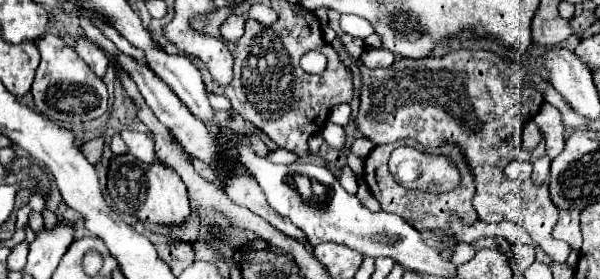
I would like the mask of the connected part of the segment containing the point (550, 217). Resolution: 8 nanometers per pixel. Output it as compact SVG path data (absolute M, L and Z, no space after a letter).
M455 50L443 58L395 60L393 66L379 70L369 70L359 62L359 70L361 82L379 82L379 90L361 92L359 112L355 116L355 126L361 136L369 138L375 146L391 144L401 138L413 138L425 148L453 142L465 154L475 178L477 192L473 208L479 220L515 222L523 226L555 262L567 262L571 248L551 236L559 210L549 198L549 182L535 186L531 178L517 182L503 174L511 158L511 148L521 146L523 126L543 104L543 94L525 84L523 66L517 60L505 60L487 50Z

